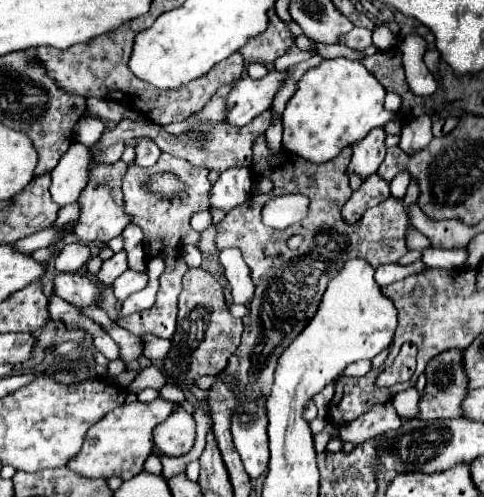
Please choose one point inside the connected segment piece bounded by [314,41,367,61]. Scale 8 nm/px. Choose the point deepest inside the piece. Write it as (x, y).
(327, 51)

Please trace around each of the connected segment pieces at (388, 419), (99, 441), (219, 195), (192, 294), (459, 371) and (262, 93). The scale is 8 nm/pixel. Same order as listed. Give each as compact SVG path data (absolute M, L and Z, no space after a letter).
M381 403L381 405L371 407L371 411L357 417L355 421L339 427L339 437L343 441L351 441L359 445L399 425L401 425L401 417L397 417L393 403Z
M157 397L151 403L135 401L135 403L113 409L111 413L107 413L103 419L99 419L97 423L89 427L85 441L83 441L83 449L73 459L67 461L67 469L79 473L81 477L89 477L89 479L99 479L99 477L109 479L117 475L125 481L125 479L135 477L137 473L143 471L143 463L151 453L153 427L165 421L165 417L171 415L175 405L177 403Z
M229 167L221 173L219 181L213 185L211 207L231 211L239 203L251 197L251 169L249 167Z
M189 269L183 277L183 291L179 295L177 329L171 339L173 347L161 367L165 377L179 387L191 387L203 375L221 373L237 349L241 333L243 325L239 319L231 317L219 281L205 269Z
M445 351L429 361L427 385L419 399L417 419L461 417L461 399L467 395L461 351Z
M269 71L263 79L251 77L239 79L225 99L227 105L225 123L233 127L243 127L249 121L253 121L259 113L267 111L283 79L285 79L283 71Z

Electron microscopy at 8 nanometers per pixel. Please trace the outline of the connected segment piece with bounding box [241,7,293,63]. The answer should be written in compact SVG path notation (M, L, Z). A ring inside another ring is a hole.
M274 7L268 11L268 18L267 29L261 35L251 37L241 49L245 61L271 63L293 45L293 35L285 27L285 23L277 17Z

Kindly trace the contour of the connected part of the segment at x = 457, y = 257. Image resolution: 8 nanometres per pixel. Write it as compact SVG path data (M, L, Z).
M423 249L421 251L421 261L427 267L463 267L467 259L467 249Z

